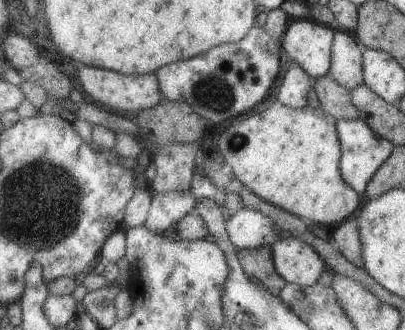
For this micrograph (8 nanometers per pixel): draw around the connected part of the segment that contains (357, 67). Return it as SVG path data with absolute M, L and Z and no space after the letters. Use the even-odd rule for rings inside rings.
M335 30L329 75L349 91L364 83L362 51L363 46L353 33Z

